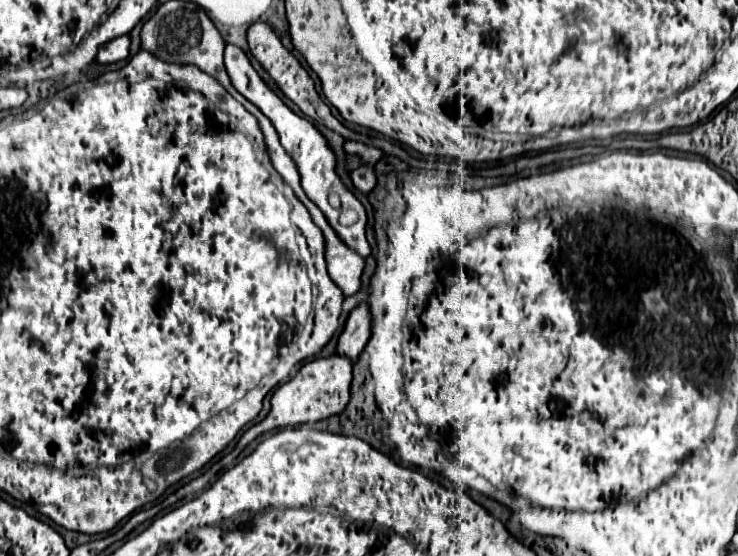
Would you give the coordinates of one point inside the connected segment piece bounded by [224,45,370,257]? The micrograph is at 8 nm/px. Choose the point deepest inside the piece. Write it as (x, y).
(316, 163)

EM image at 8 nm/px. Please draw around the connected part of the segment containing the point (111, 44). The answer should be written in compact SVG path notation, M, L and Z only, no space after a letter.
M124 35L124 37L116 37L112 41L108 41L106 45L100 47L98 55L96 55L96 61L106 65L106 63L116 63L116 61L122 61L128 57L128 47L130 47L130 37Z

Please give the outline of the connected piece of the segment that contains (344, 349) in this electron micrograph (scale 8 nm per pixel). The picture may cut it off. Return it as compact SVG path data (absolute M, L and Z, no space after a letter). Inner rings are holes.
M362 303L350 313L346 327L338 339L336 353L356 361L360 351L364 349L368 337L370 337L370 311L368 311L368 305Z

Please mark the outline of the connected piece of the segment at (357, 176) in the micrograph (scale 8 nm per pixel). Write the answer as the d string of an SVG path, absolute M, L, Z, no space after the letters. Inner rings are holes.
M362 165L352 171L352 183L360 193L370 193L376 185L376 175L370 165Z

